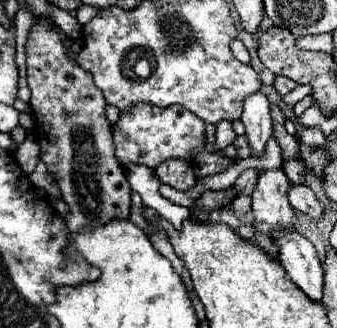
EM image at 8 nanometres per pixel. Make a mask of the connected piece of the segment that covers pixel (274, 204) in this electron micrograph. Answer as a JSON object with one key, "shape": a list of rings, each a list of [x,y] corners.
{"shape":[[[282,169],[264,171],[262,177],[258,177],[258,185],[252,195],[256,231],[272,235],[272,231],[278,227],[294,229],[292,223],[296,221],[296,217],[286,199],[286,191],[290,191],[290,183]]]}

